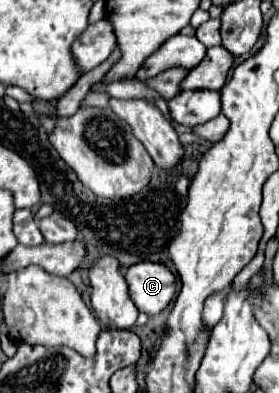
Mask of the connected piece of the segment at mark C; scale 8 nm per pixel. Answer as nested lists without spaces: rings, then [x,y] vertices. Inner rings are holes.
[[[139,261],[125,271],[131,299],[145,315],[161,313],[175,295],[175,275],[161,263]]]

